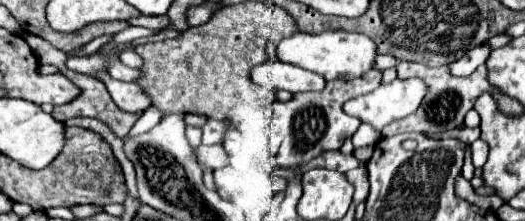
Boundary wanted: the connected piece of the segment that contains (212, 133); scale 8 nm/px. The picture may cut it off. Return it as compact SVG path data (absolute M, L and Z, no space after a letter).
M207 119L207 123L201 127L203 129L203 145L215 145L221 143L225 137L227 127L231 127L233 121L225 119L225 121L217 121L217 119Z

